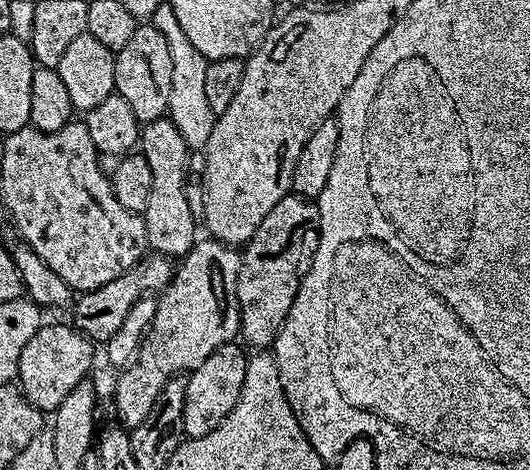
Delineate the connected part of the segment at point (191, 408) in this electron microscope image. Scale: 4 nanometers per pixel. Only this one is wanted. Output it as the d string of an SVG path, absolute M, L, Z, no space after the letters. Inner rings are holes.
M237 343L215 347L215 351L211 351L211 355L207 355L207 359L203 359L203 363L199 363L199 367L192 369L185 377L187 391L183 399L183 427L186 438L202 437L207 435L207 431L215 431L215 427L219 427L219 423L231 415L243 391L243 379L247 371L247 353L244 351Z

